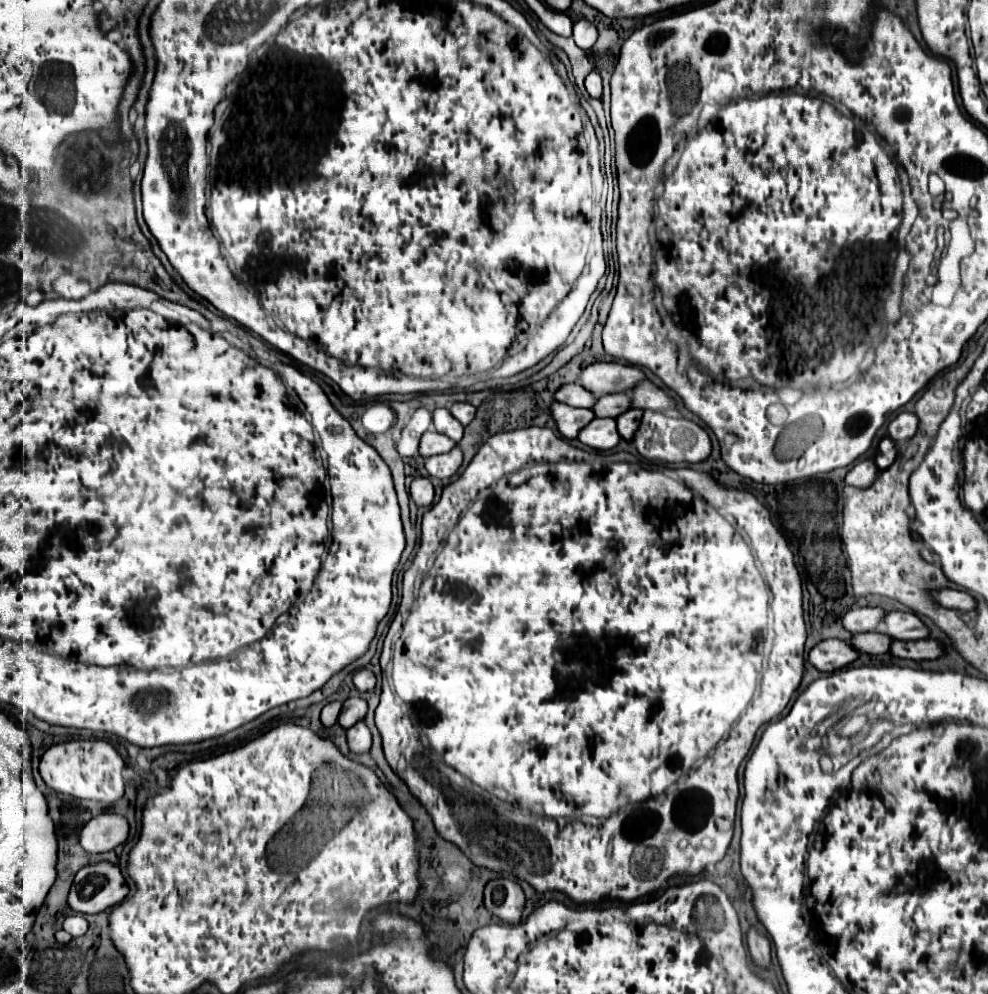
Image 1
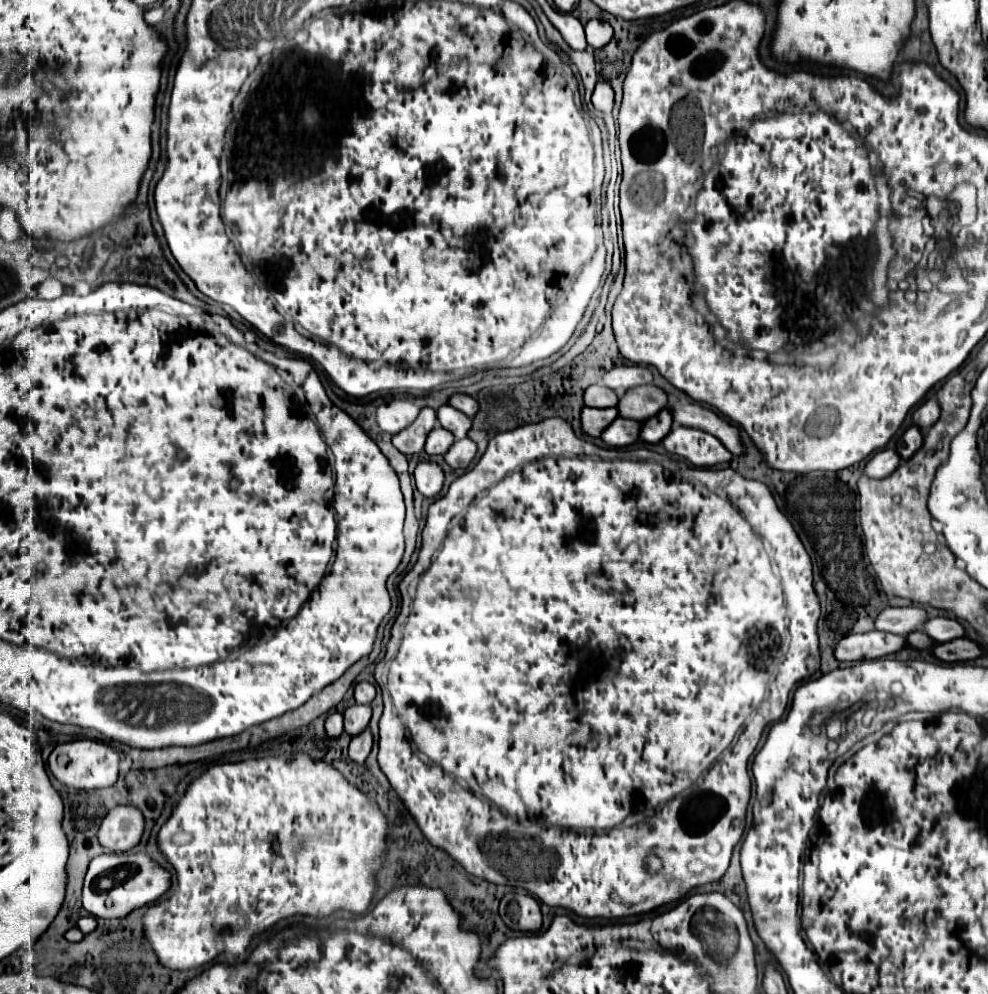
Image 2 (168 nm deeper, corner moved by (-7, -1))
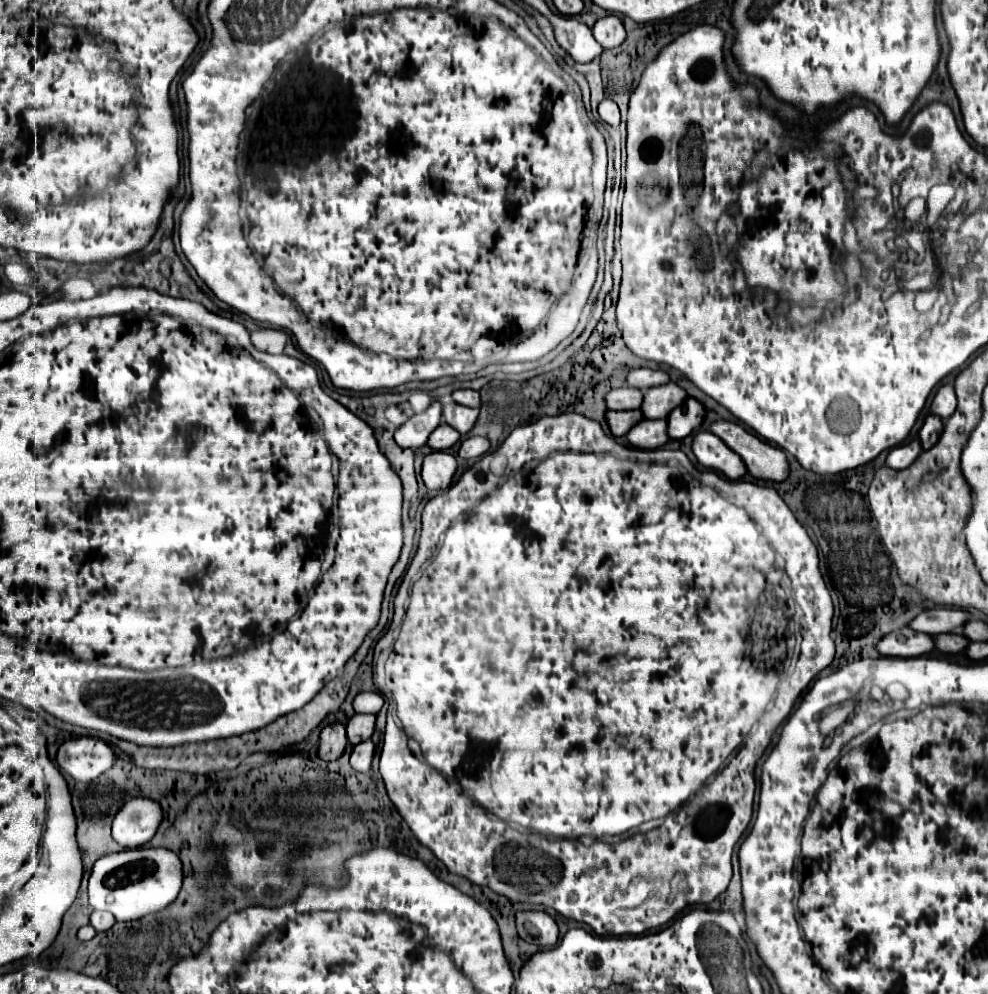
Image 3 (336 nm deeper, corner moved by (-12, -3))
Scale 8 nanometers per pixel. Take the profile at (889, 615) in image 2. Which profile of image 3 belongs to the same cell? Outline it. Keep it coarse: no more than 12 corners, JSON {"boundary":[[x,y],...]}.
{"boundary":[[936,607],[908,627],[928,635],[958,633],[966,611]]}

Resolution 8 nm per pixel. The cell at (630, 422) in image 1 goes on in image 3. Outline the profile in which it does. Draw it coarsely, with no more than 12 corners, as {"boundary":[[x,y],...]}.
{"boundary":[[688,397],[668,415],[668,437],[684,439],[704,419]]}

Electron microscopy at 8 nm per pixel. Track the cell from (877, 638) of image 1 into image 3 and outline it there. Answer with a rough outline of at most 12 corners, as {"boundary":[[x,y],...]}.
{"boundary":[[958,633],[932,635],[942,653],[960,653],[968,639]]}

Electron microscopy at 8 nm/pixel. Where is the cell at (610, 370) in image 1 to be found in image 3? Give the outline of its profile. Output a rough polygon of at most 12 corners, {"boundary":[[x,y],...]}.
{"boundary":[[632,369],[626,385],[640,391],[664,385],[668,373]]}

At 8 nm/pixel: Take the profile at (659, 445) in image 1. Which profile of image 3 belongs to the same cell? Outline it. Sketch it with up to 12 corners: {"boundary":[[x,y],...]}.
{"boundary":[[698,431],[692,453],[730,479],[746,475],[742,459],[716,435]]}

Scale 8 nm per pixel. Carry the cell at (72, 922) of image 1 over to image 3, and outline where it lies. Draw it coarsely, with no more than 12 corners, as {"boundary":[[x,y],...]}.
{"boundary":[[94,911],[90,925],[96,931],[108,931],[116,919],[106,911]]}

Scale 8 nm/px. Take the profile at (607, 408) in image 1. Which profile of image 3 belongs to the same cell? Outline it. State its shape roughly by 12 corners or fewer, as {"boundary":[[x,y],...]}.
{"boundary":[[670,381],[644,393],[644,419],[666,419],[686,399]]}

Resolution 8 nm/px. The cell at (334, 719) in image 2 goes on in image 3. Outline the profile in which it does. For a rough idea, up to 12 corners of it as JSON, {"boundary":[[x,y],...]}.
{"boundary":[[344,723],[326,725],[320,733],[318,755],[338,759],[348,745]]}

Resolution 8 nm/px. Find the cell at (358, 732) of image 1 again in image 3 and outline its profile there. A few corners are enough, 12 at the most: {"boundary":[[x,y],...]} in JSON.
{"boundary":[[370,739],[354,745],[350,765],[368,773],[374,743]]}

